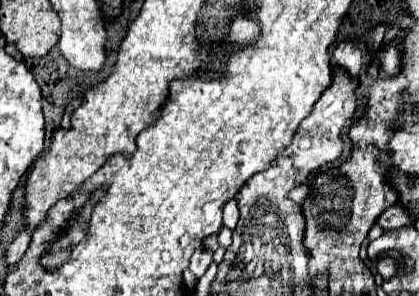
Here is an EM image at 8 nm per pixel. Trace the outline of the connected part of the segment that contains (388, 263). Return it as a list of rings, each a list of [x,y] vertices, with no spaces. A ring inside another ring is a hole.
[[[390,256],[379,259],[378,272],[380,272],[382,278],[390,278],[390,276],[394,276],[394,274],[396,274],[395,260]]]

